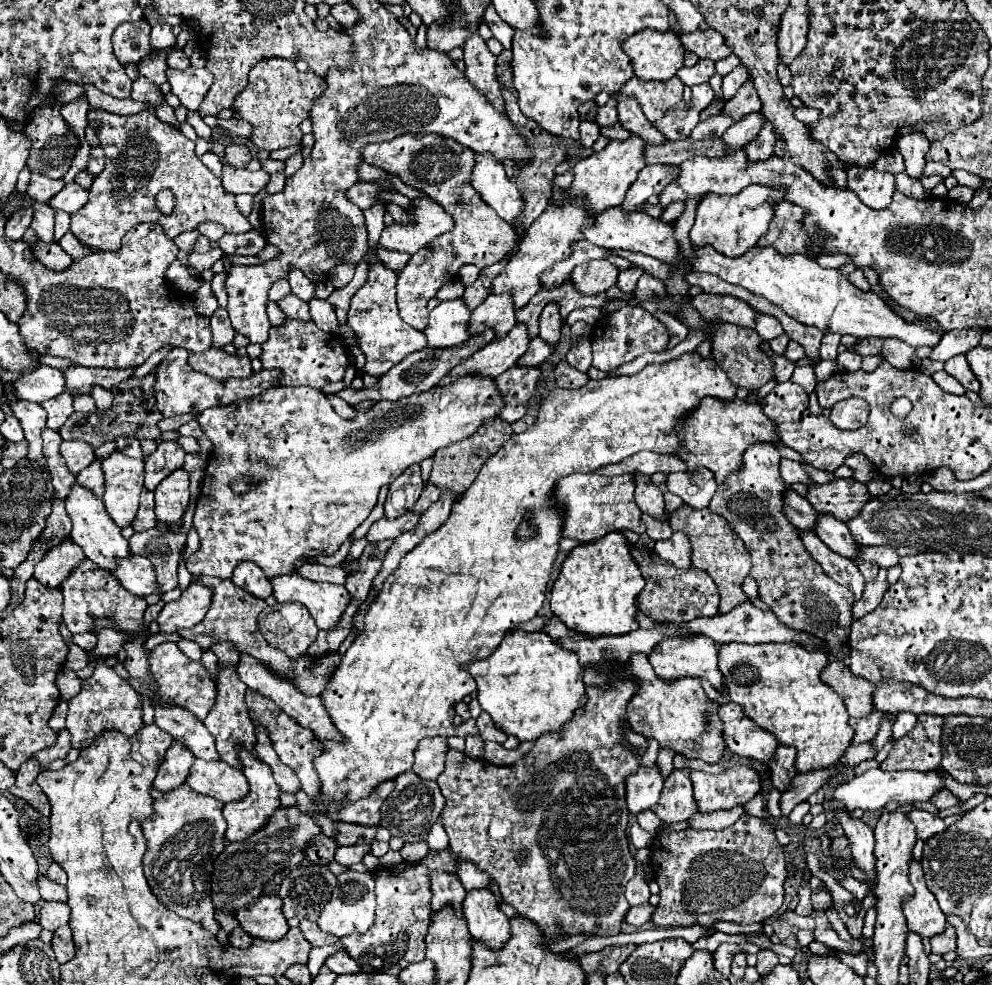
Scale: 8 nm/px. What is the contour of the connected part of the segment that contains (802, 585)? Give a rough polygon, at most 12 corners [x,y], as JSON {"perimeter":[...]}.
{"perimeter":[[753,443],[709,511],[791,629],[849,639],[849,587],[781,513],[779,451]]}

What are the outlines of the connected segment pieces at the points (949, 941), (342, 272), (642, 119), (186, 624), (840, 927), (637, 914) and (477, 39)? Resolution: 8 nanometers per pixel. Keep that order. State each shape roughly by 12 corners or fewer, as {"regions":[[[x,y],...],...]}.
{"regions":[[[947,925],[931,939],[931,953],[955,949],[955,929]],[[341,263],[331,269],[335,287],[345,287],[353,279],[355,265]],[[617,95],[619,123],[647,145],[669,143],[635,99]],[[191,583],[157,617],[161,633],[191,629],[205,617],[211,591]],[[835,908],[825,913],[832,928],[846,942],[852,940]],[[655,905],[631,907],[625,923],[641,927],[651,921]],[[477,31],[463,43],[465,77],[505,115],[495,55]]]}

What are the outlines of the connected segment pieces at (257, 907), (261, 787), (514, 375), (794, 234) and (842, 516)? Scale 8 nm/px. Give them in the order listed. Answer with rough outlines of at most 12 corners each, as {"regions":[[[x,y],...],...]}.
{"regions":[[[261,895],[235,917],[255,939],[277,941],[289,927],[277,895]],[[237,747],[249,793],[223,807],[229,841],[261,829],[279,807],[269,765]],[[517,367],[497,377],[505,397],[501,419],[513,423],[541,377],[539,367]],[[781,201],[759,245],[779,253],[821,249],[803,231],[803,209]],[[851,479],[813,483],[807,499],[817,513],[839,521],[855,517],[871,499]]]}

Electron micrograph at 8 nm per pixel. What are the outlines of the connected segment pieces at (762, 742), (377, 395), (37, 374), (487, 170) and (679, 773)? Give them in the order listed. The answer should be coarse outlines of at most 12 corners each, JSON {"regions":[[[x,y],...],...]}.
{"regions":[[[729,701],[719,707],[729,751],[769,763],[779,743]],[[495,331],[461,347],[407,355],[373,389],[339,391],[351,407],[427,391],[457,363],[485,347]],[[39,365],[15,381],[15,395],[43,403],[65,391],[61,369]],[[475,153],[471,185],[507,223],[523,211],[493,155]],[[689,769],[665,779],[651,811],[665,825],[697,811]]]}

